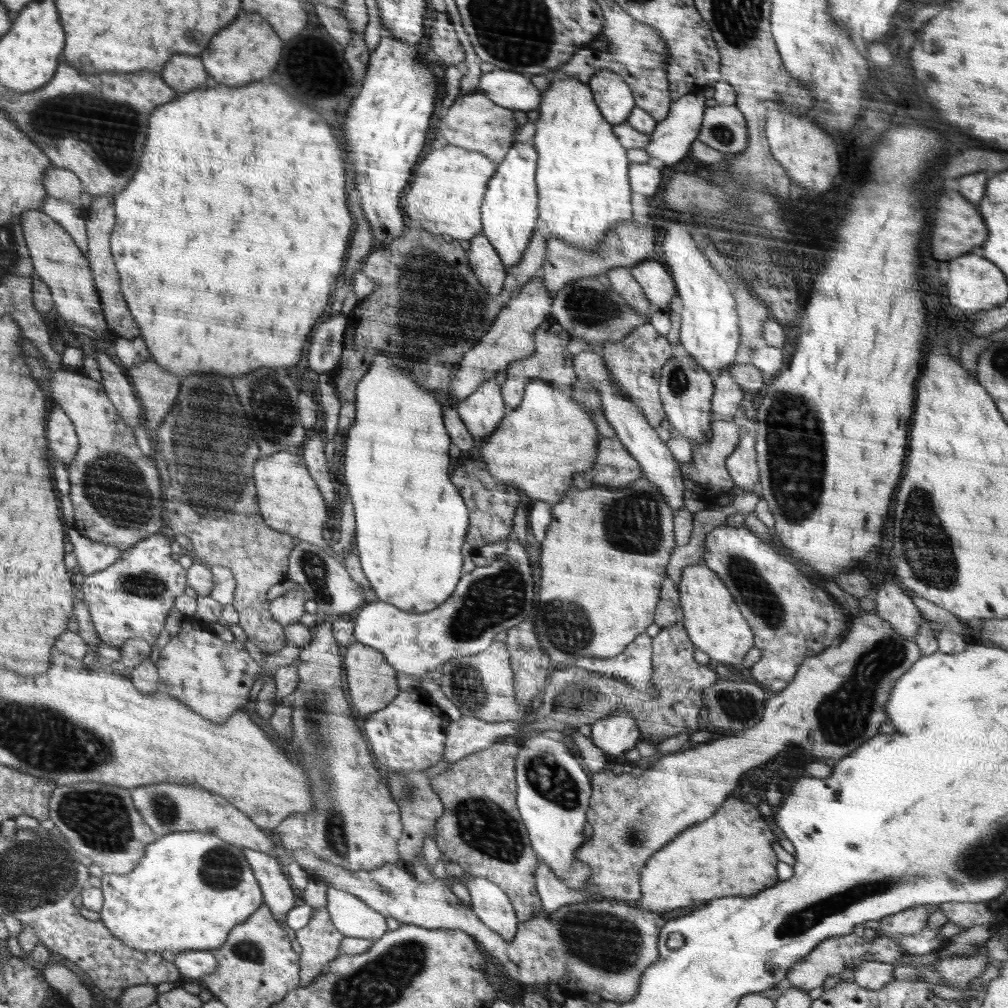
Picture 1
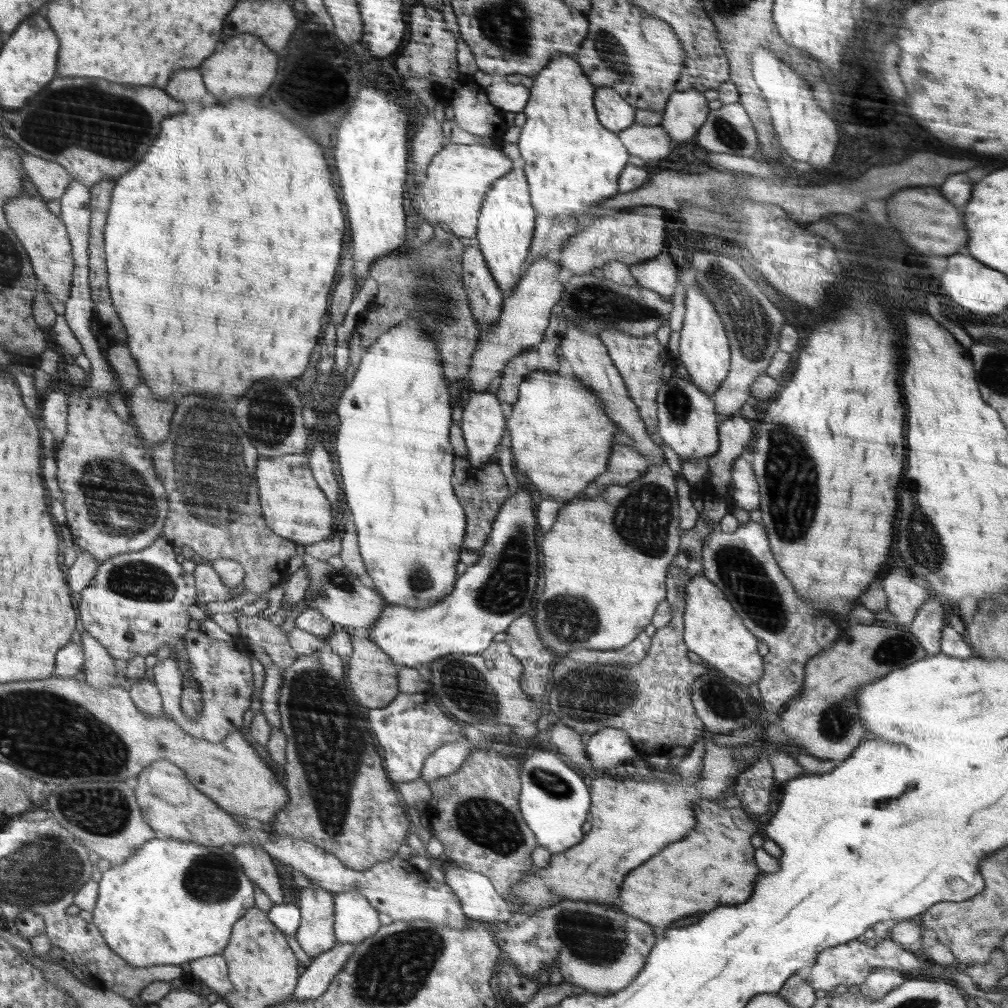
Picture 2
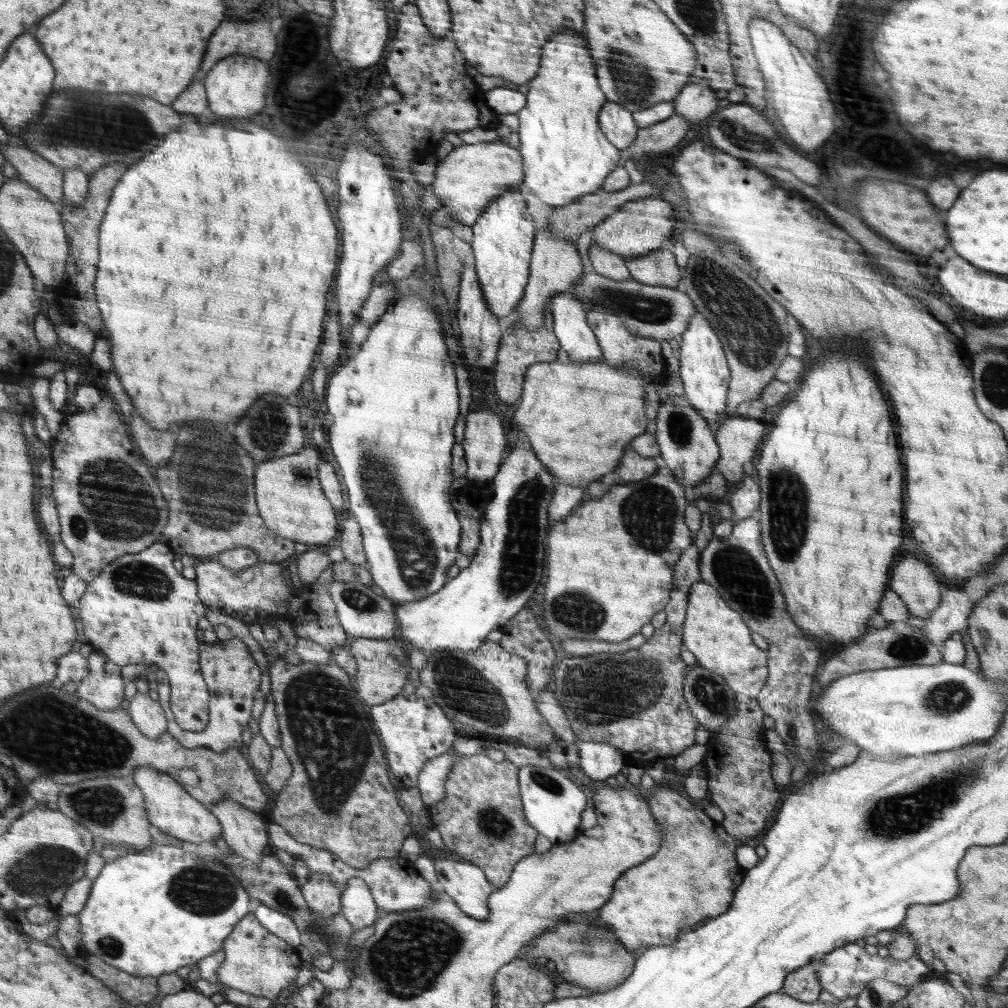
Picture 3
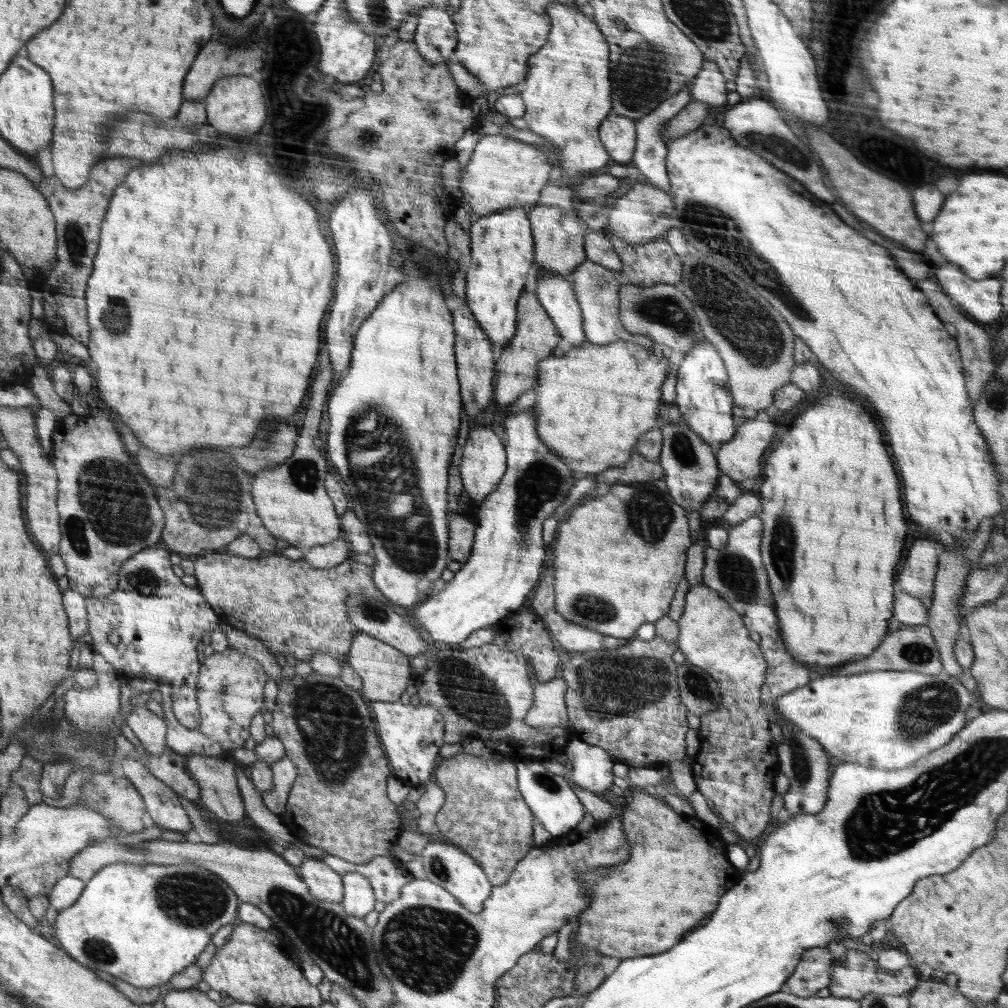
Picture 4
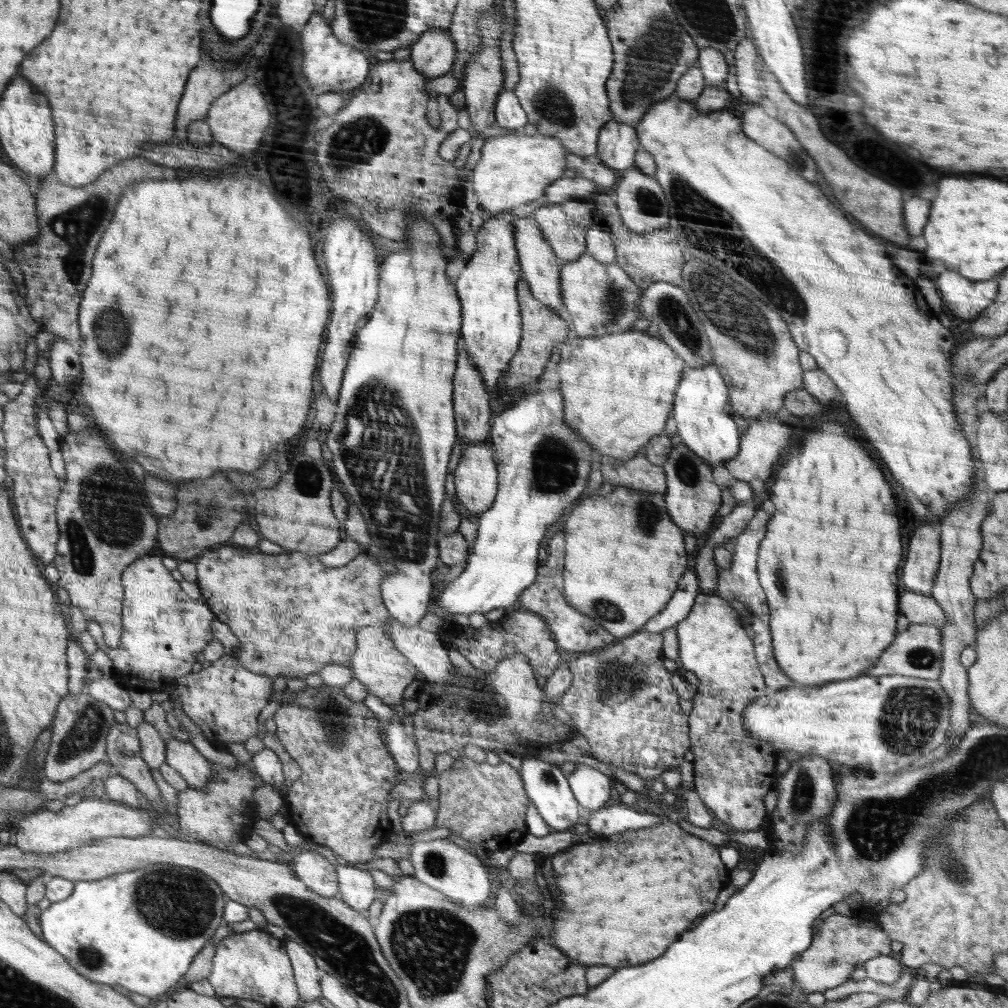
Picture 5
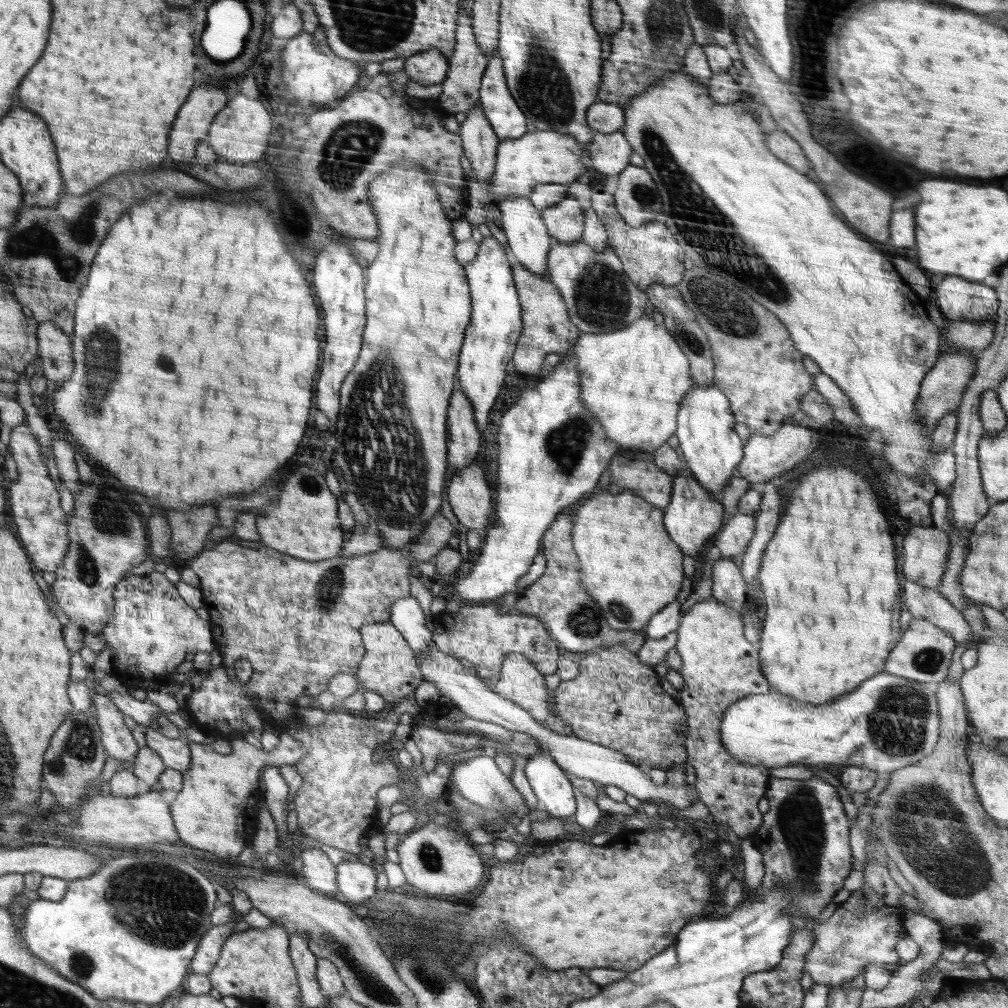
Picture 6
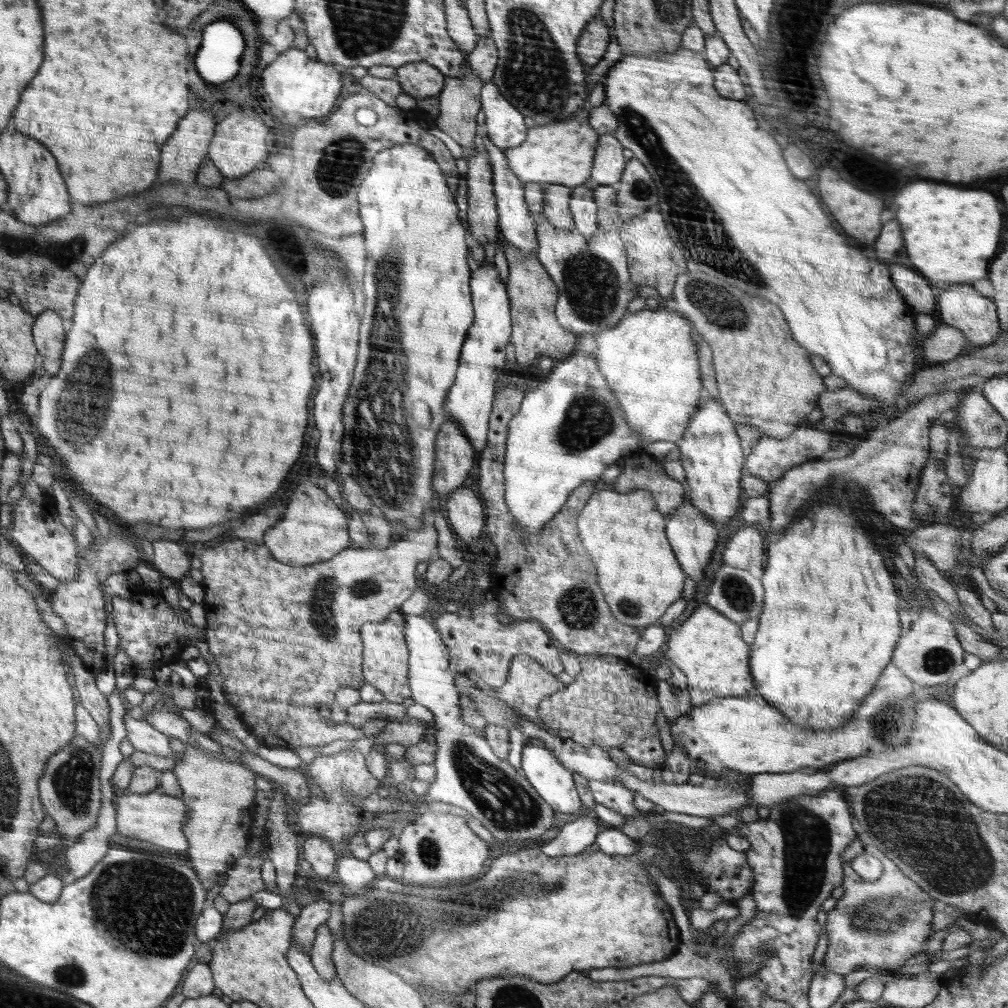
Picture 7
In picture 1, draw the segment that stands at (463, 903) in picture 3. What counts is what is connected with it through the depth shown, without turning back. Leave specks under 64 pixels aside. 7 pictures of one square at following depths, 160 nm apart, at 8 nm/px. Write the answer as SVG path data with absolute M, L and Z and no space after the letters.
M467 875L471 909L474 914L504 940L511 941L518 934L519 917L509 895L491 879Z

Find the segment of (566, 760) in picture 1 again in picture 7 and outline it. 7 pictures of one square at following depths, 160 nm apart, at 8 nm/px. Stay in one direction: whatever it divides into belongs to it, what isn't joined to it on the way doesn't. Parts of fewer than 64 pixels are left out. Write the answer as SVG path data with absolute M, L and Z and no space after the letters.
M526 740L521 754L521 768L528 782L539 793L539 795L556 811L564 814L583 814L585 808L580 802L575 784L573 782L573 773L559 761L558 756L544 746L540 740Z

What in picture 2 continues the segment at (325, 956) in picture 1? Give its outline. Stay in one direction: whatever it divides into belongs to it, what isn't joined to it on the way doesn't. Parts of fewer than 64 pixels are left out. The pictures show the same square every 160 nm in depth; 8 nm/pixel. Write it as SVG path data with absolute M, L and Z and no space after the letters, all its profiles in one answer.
M322 887L300 889L301 923L295 938L310 958L330 950L336 942L334 893Z

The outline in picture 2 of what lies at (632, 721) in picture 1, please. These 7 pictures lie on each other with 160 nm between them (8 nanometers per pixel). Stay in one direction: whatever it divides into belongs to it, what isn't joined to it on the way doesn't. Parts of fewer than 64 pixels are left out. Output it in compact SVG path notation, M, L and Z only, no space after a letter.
M603 729L586 744L586 753L592 768L613 770L620 764L631 762L637 757L635 744L632 744L631 735L620 729Z

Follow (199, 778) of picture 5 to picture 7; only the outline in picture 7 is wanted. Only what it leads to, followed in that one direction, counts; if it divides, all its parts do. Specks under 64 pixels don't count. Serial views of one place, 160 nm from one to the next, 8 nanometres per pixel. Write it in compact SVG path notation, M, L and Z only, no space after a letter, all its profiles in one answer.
M124 715L122 723L128 733L128 742L134 747L135 751L144 752L145 754L154 754L162 758L182 759L183 754L170 750L168 746L168 736L162 731L155 730L151 724L145 720L134 720L129 715Z

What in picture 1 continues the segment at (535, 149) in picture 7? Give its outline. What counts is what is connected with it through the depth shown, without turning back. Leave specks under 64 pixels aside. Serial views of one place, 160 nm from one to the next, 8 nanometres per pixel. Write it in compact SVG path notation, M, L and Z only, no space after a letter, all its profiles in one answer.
M450 144L436 146L417 165L413 185L408 189L408 194L404 195L404 210L407 210L412 221L420 222L424 231L436 236L447 234L458 242L470 241L482 234L480 206L485 197L484 192L487 192L486 186L490 184L497 168L498 165L485 154Z

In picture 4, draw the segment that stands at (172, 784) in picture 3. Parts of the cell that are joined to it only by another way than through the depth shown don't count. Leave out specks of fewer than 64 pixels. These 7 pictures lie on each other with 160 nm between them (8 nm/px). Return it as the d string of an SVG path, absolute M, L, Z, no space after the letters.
M133 756L124 758L120 762L124 777L136 788L147 802L148 814L155 824L163 830L172 828L173 831L186 833L190 830L188 816L178 802L178 796L172 792L174 788L166 786L163 780L156 778Z

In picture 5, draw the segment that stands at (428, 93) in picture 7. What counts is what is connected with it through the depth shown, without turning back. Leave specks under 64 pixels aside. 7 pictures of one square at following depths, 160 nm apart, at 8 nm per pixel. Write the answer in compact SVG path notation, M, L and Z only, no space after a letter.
M429 30L411 47L413 67L428 77L451 72L455 60L455 44L447 30Z

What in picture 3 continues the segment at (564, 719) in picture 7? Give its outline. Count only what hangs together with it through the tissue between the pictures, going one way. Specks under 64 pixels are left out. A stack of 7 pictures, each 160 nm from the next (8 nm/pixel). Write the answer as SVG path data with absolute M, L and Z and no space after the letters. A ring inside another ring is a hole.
M691 542L691 546L675 566L674 592L671 593L671 600L664 610L667 616L666 622L661 629L655 629L646 644L625 653L607 652L594 653L586 657L569 656L556 663L556 688L552 692L556 695L578 740L610 743L612 747L624 751L628 763L640 762L641 766L657 759L676 758L696 743L695 735L699 723L688 709L682 689L685 676L690 669L688 662L684 662L684 621L691 586L701 581L699 556L700 552ZM618 722L624 722L624 730L616 730Z

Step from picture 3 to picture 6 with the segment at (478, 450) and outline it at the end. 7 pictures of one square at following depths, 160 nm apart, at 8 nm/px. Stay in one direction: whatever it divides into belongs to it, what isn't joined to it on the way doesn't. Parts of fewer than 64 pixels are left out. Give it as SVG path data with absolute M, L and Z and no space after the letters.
M473 462L456 471L450 477L447 499L459 524L467 529L485 528L492 512L492 492L484 468Z

